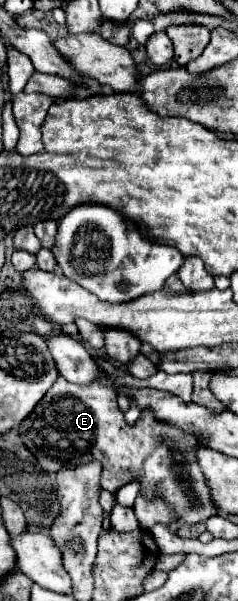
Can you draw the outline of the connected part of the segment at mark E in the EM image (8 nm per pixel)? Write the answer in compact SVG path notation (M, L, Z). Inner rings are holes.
M59 375L27 417L31 419L31 427L23 429L19 437L43 471L57 473L63 467L99 461L103 465L101 487L105 491L117 493L121 485L133 479L141 483L145 495L155 495L159 491L181 517L171 525L171 531L177 531L183 523L199 523L217 513L205 477L195 461L193 447L197 441L189 433L157 421L149 411L143 411L135 427L129 427L117 407L113 387L103 387L99 383L75 385Z

